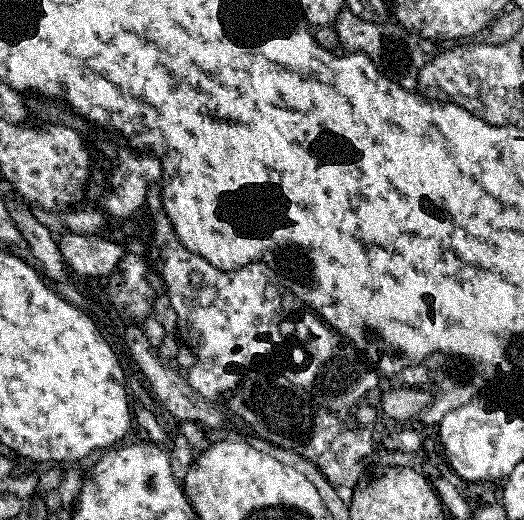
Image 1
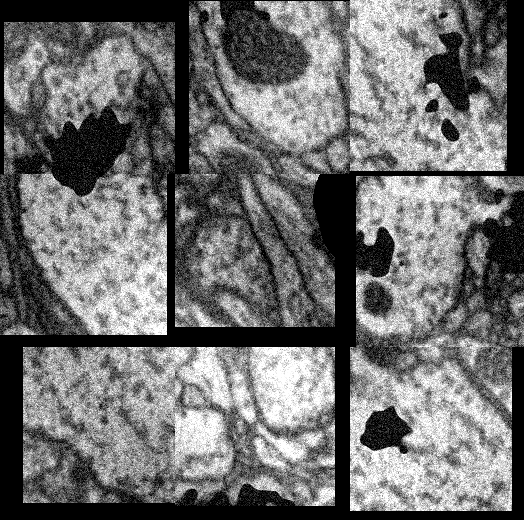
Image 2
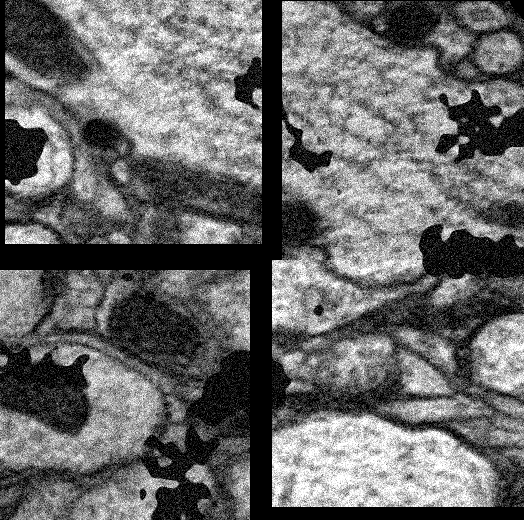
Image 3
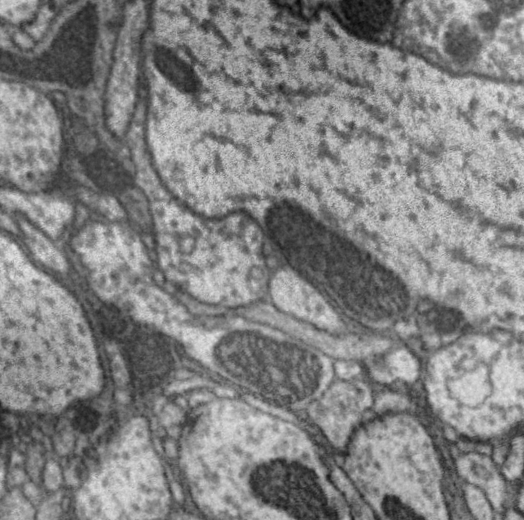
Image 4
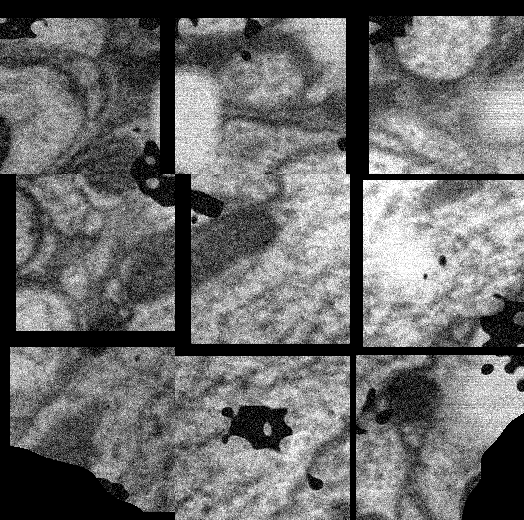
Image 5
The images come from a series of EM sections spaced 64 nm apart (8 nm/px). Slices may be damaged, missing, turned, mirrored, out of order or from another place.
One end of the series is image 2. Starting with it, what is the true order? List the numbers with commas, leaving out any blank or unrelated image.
2, 1, 3, 5, 4

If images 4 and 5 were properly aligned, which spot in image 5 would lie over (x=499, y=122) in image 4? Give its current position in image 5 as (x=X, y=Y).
(x=248, y=478)

